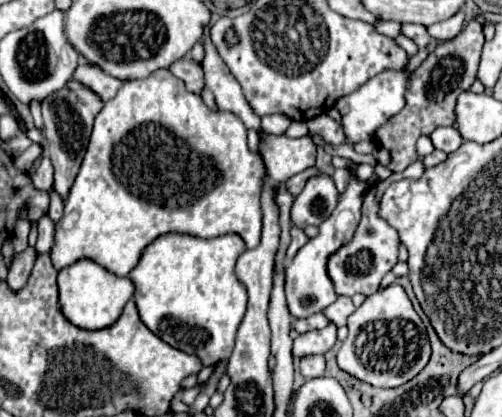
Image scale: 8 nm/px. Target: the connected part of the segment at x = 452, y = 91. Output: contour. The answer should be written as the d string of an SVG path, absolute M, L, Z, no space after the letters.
M468 21L462 27L460 35L456 35L448 41L442 41L426 57L426 61L412 73L408 91L406 91L406 107L398 115L394 115L384 127L380 127L376 133L376 143L386 147L392 155L392 163L388 165L390 171L396 171L396 173L404 171L410 163L414 163L418 159L416 141L420 135L430 135L436 127L454 123L456 97L462 91L468 91L468 87L476 79L482 45L484 45L482 23Z

